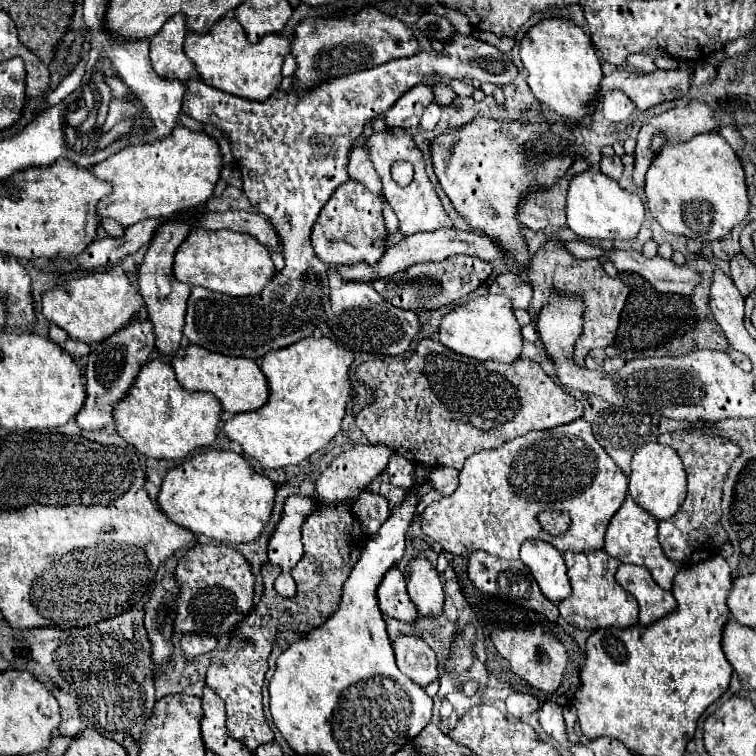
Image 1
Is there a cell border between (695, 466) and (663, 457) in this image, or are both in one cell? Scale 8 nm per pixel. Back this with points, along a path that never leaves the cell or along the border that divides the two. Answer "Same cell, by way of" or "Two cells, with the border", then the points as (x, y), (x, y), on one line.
Two cells, with the border (657, 441), (664, 446), (669, 446), (676, 450), (678, 456), (682, 459), (687, 474), (687, 496), (684, 503), (674, 516), (659, 523)

